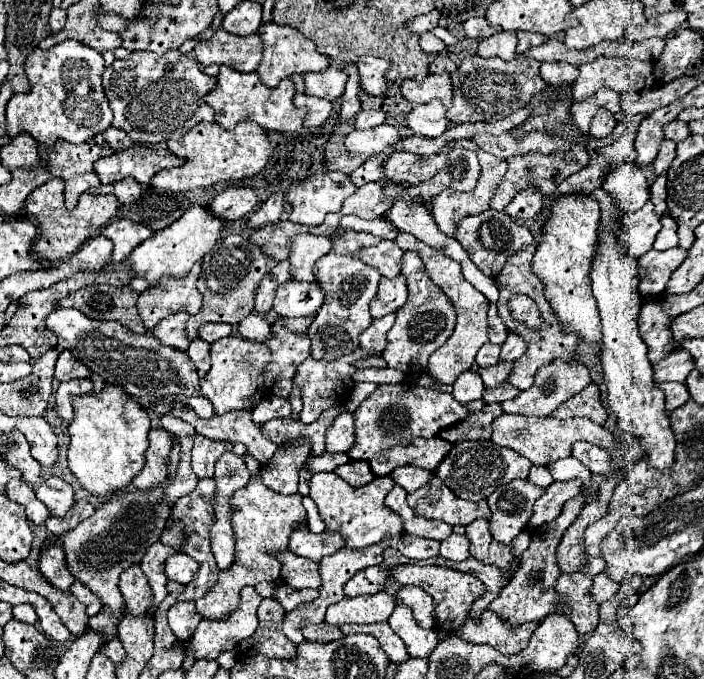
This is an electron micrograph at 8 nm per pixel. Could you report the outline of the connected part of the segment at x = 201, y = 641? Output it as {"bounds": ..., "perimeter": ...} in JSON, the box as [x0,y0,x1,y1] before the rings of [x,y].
{"bounds":[187,586,263,658],"perimeter":[[[245,586],[241,590],[241,604],[239,608],[227,618],[227,620],[201,620],[201,624],[197,626],[193,638],[187,642],[187,646],[195,652],[195,658],[217,658],[221,652],[225,650],[233,650],[239,642],[243,642],[245,638],[249,638],[255,630],[257,630],[257,608],[261,604],[263,596],[257,594],[257,590],[253,586]]]}

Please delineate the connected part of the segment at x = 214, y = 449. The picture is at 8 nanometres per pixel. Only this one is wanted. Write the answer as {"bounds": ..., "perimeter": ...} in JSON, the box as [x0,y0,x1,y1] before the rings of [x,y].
{"bounds":[193,434,231,478],"perimeter":[[[197,434],[193,446],[193,472],[197,474],[197,478],[213,478],[215,462],[223,452],[231,452],[229,442],[207,440],[205,436]]]}

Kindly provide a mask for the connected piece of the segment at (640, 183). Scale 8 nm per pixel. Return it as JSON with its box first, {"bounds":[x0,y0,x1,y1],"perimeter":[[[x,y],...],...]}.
{"bounds":[601,162,649,214],"perimeter":[[[623,162],[613,166],[603,176],[601,188],[615,196],[627,214],[639,210],[649,200],[649,186],[637,162]]]}

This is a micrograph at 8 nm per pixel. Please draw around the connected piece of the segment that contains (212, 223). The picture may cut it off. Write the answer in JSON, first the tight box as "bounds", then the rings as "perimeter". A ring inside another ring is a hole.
{"bounds":[123,206,223,286],"perimeter":[[[191,206],[183,214],[183,218],[179,218],[179,222],[173,222],[171,226],[155,232],[151,238],[141,242],[123,262],[129,264],[131,270],[135,270],[139,278],[145,278],[151,286],[159,286],[161,278],[185,278],[193,264],[199,262],[203,254],[217,244],[217,240],[221,238],[221,230],[223,220],[211,216],[201,206]]]}

